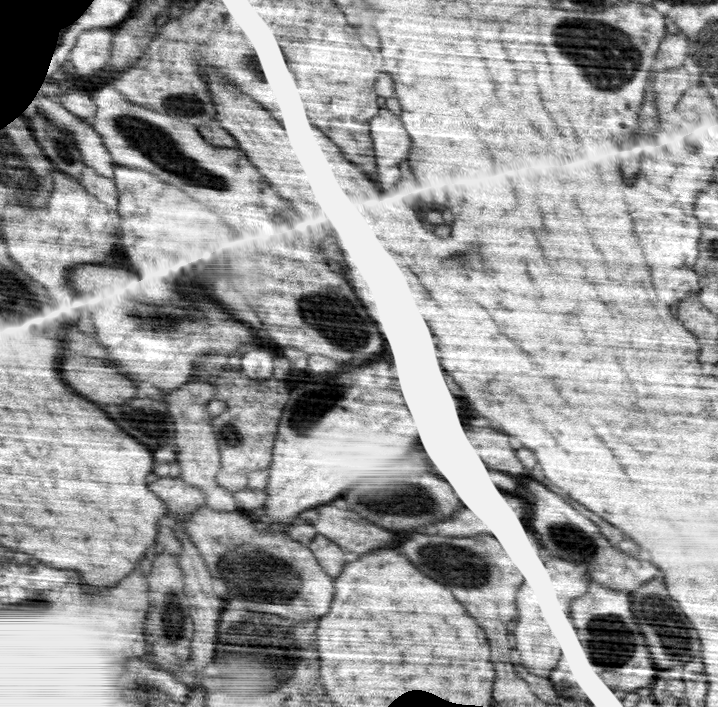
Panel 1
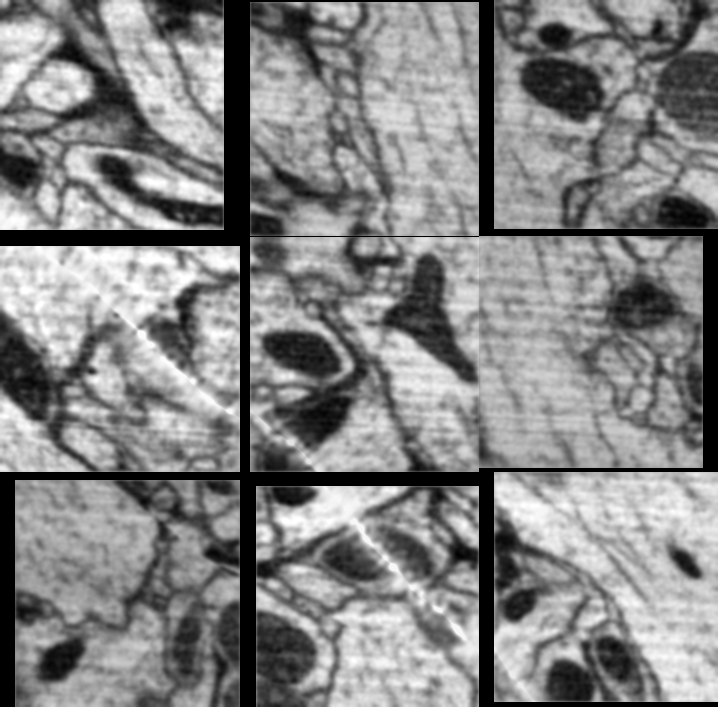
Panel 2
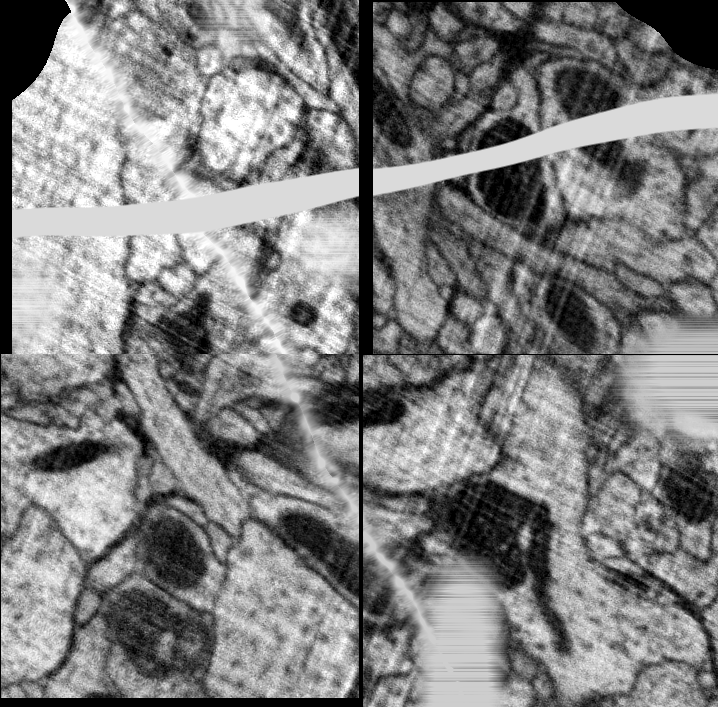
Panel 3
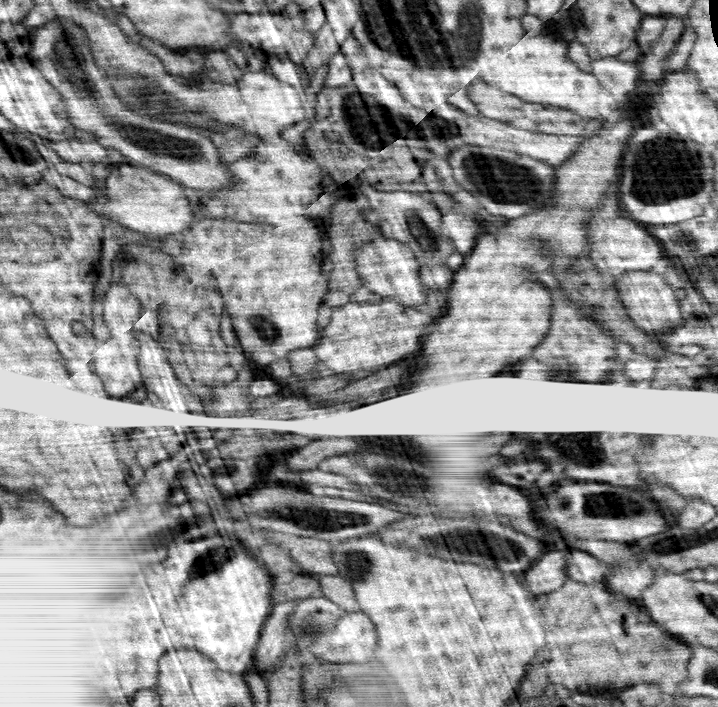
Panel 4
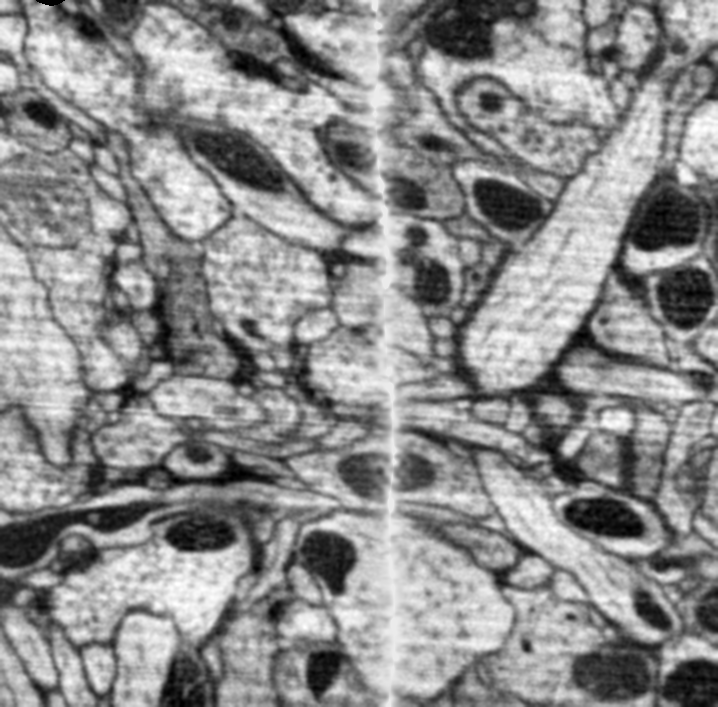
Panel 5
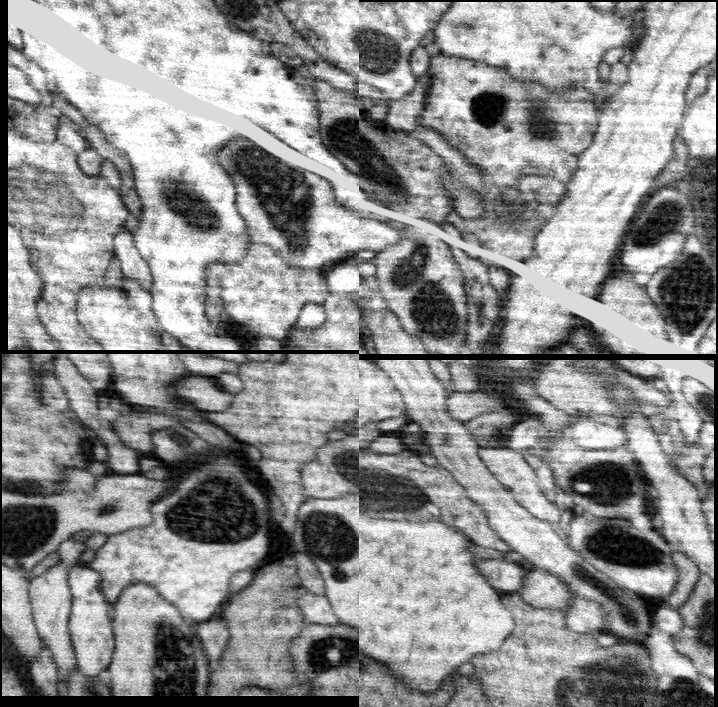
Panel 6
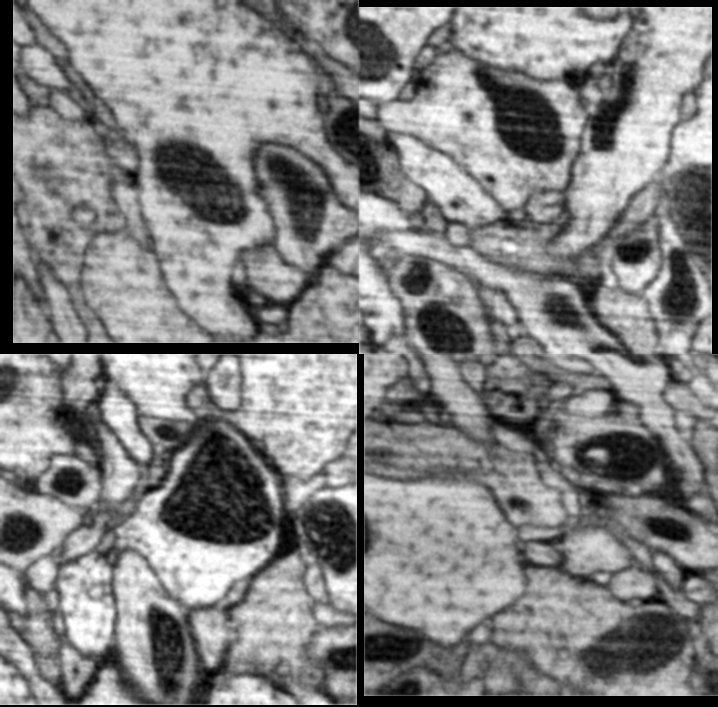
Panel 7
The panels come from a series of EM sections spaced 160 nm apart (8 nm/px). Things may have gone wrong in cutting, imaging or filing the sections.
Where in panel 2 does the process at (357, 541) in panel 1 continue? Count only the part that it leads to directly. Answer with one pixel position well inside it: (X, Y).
(310, 582)

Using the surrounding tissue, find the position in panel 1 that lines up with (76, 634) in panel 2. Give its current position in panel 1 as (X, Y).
(70, 569)

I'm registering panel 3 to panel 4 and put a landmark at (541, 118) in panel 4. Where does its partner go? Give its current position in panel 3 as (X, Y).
(638, 271)

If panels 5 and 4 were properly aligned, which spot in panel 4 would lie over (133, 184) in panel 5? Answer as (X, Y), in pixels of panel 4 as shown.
(103, 193)

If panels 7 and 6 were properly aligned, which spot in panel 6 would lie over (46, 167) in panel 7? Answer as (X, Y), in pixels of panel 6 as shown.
(34, 188)

